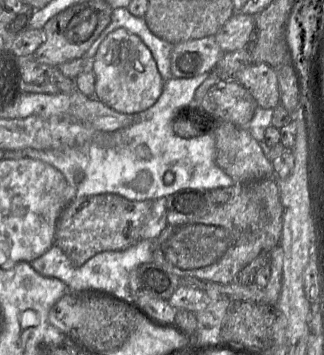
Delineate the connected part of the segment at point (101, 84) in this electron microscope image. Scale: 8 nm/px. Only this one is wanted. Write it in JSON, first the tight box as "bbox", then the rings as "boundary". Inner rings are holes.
{"bbox":[91,28,165,113],"boundary":[[[124,28],[112,31],[100,44],[91,61],[91,70],[95,76],[94,97],[119,113],[147,110],[157,102],[165,83],[151,51],[138,36]]]}

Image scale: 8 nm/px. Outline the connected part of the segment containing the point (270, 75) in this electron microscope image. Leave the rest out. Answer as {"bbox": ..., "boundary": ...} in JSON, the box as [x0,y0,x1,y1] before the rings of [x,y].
{"bbox":[235,63,280,108],"boundary":[[[253,63],[239,71],[235,79],[254,97],[260,108],[276,108],[280,104],[280,89],[276,69],[266,63]]]}

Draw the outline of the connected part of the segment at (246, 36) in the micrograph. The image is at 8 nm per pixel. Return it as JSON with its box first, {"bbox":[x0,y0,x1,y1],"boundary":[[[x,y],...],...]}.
{"bbox":[215,12,254,53],"boundary":[[[235,12],[217,31],[215,39],[224,53],[246,48],[254,30],[254,15]]]}

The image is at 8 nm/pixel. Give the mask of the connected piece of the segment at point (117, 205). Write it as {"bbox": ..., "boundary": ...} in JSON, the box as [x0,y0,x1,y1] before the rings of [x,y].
{"bbox":[54,194,152,267],"boundary":[[[116,194],[76,197],[58,217],[54,245],[61,248],[76,267],[99,252],[127,249],[141,240],[141,229],[152,204],[152,200],[132,201]]]}

